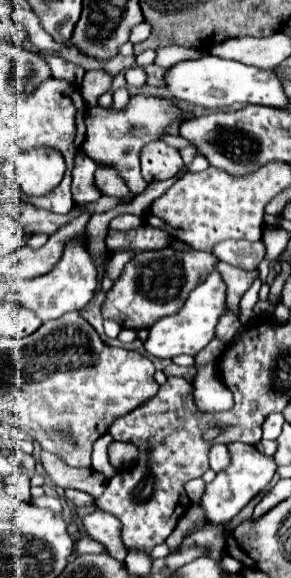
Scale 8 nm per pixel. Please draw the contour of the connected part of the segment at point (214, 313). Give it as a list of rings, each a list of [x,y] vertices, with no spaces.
[[[214,270],[202,284],[198,284],[186,304],[180,308],[180,312],[172,314],[172,316],[164,316],[160,318],[150,330],[148,330],[148,340],[144,342],[146,352],[150,356],[156,358],[174,358],[178,354],[188,354],[188,356],[196,356],[212,338],[214,338],[214,330],[216,324],[223,315],[226,306],[226,284],[222,280],[222,276]]]

